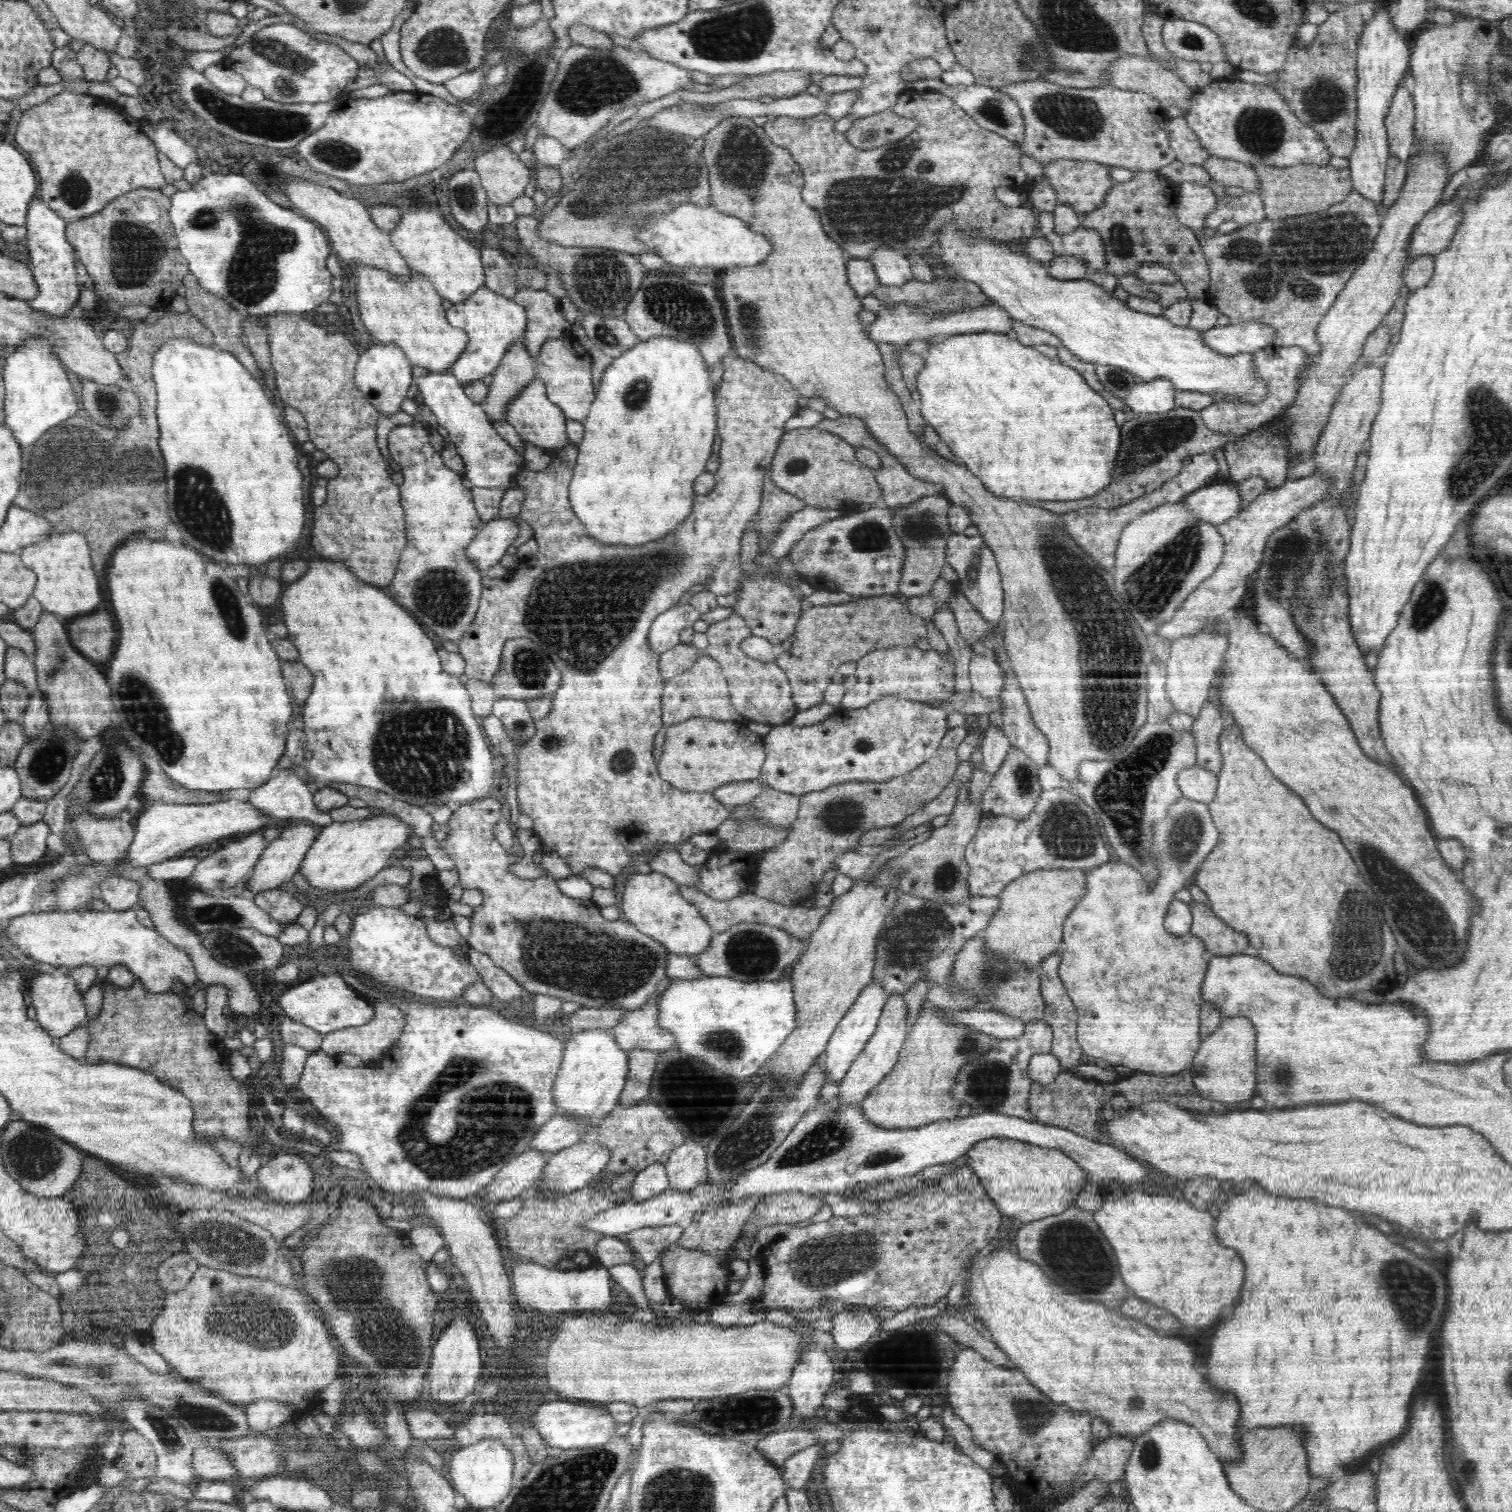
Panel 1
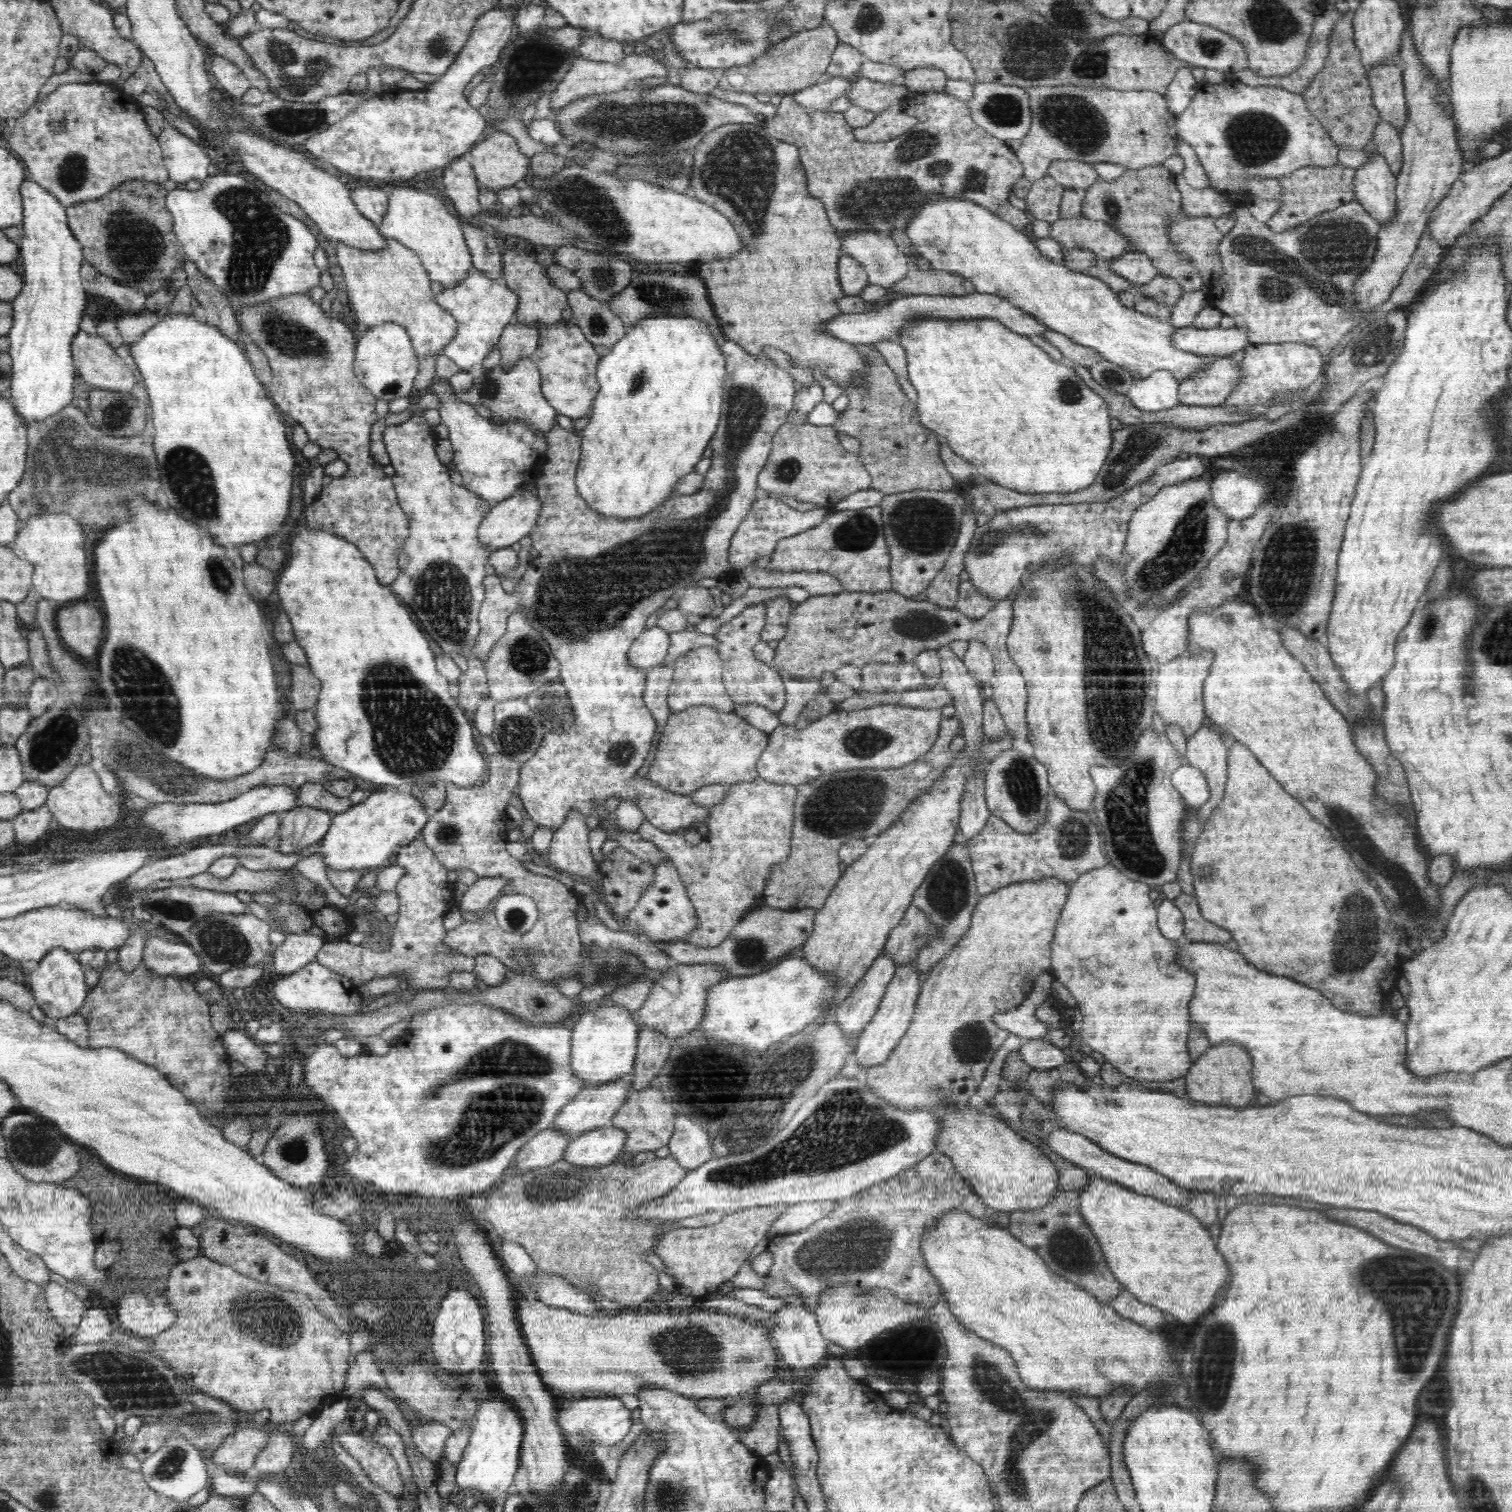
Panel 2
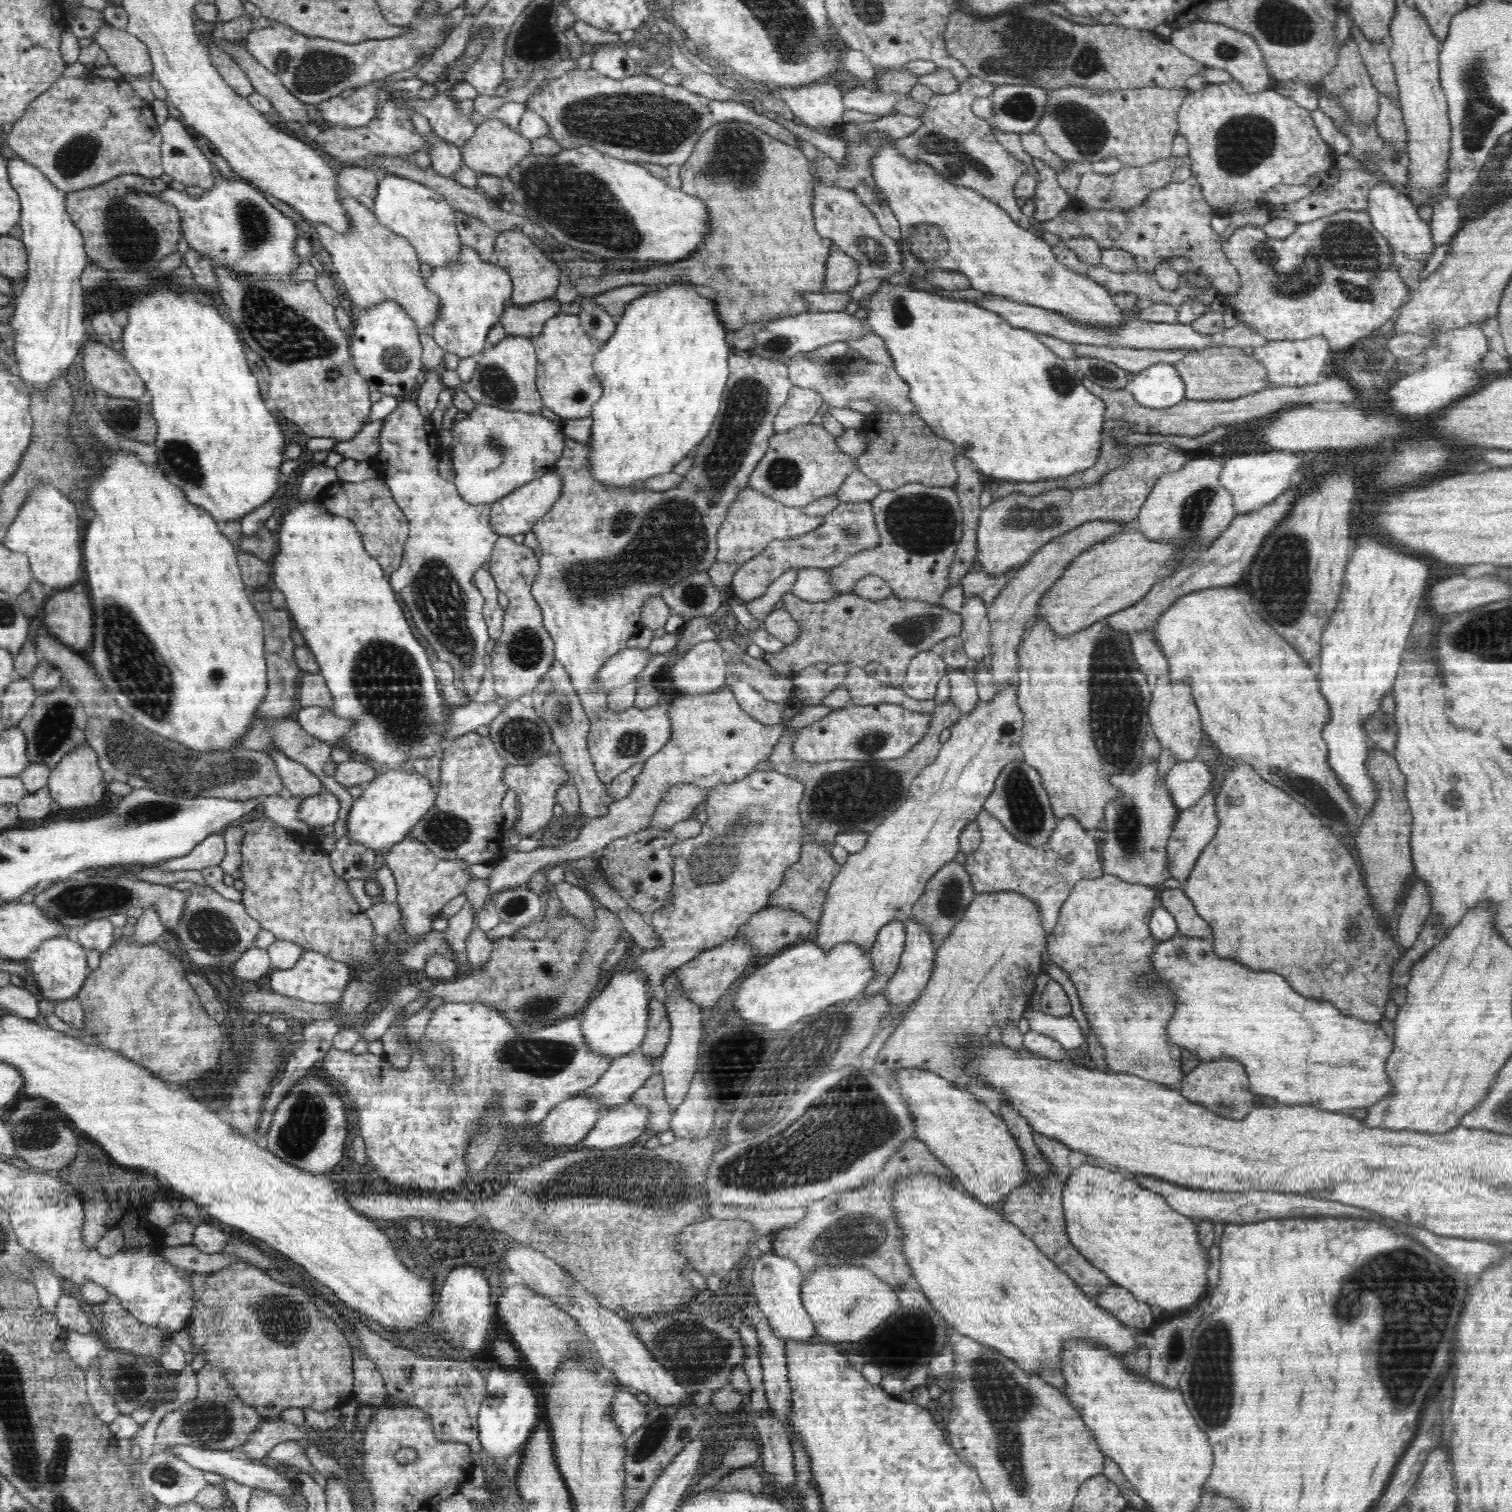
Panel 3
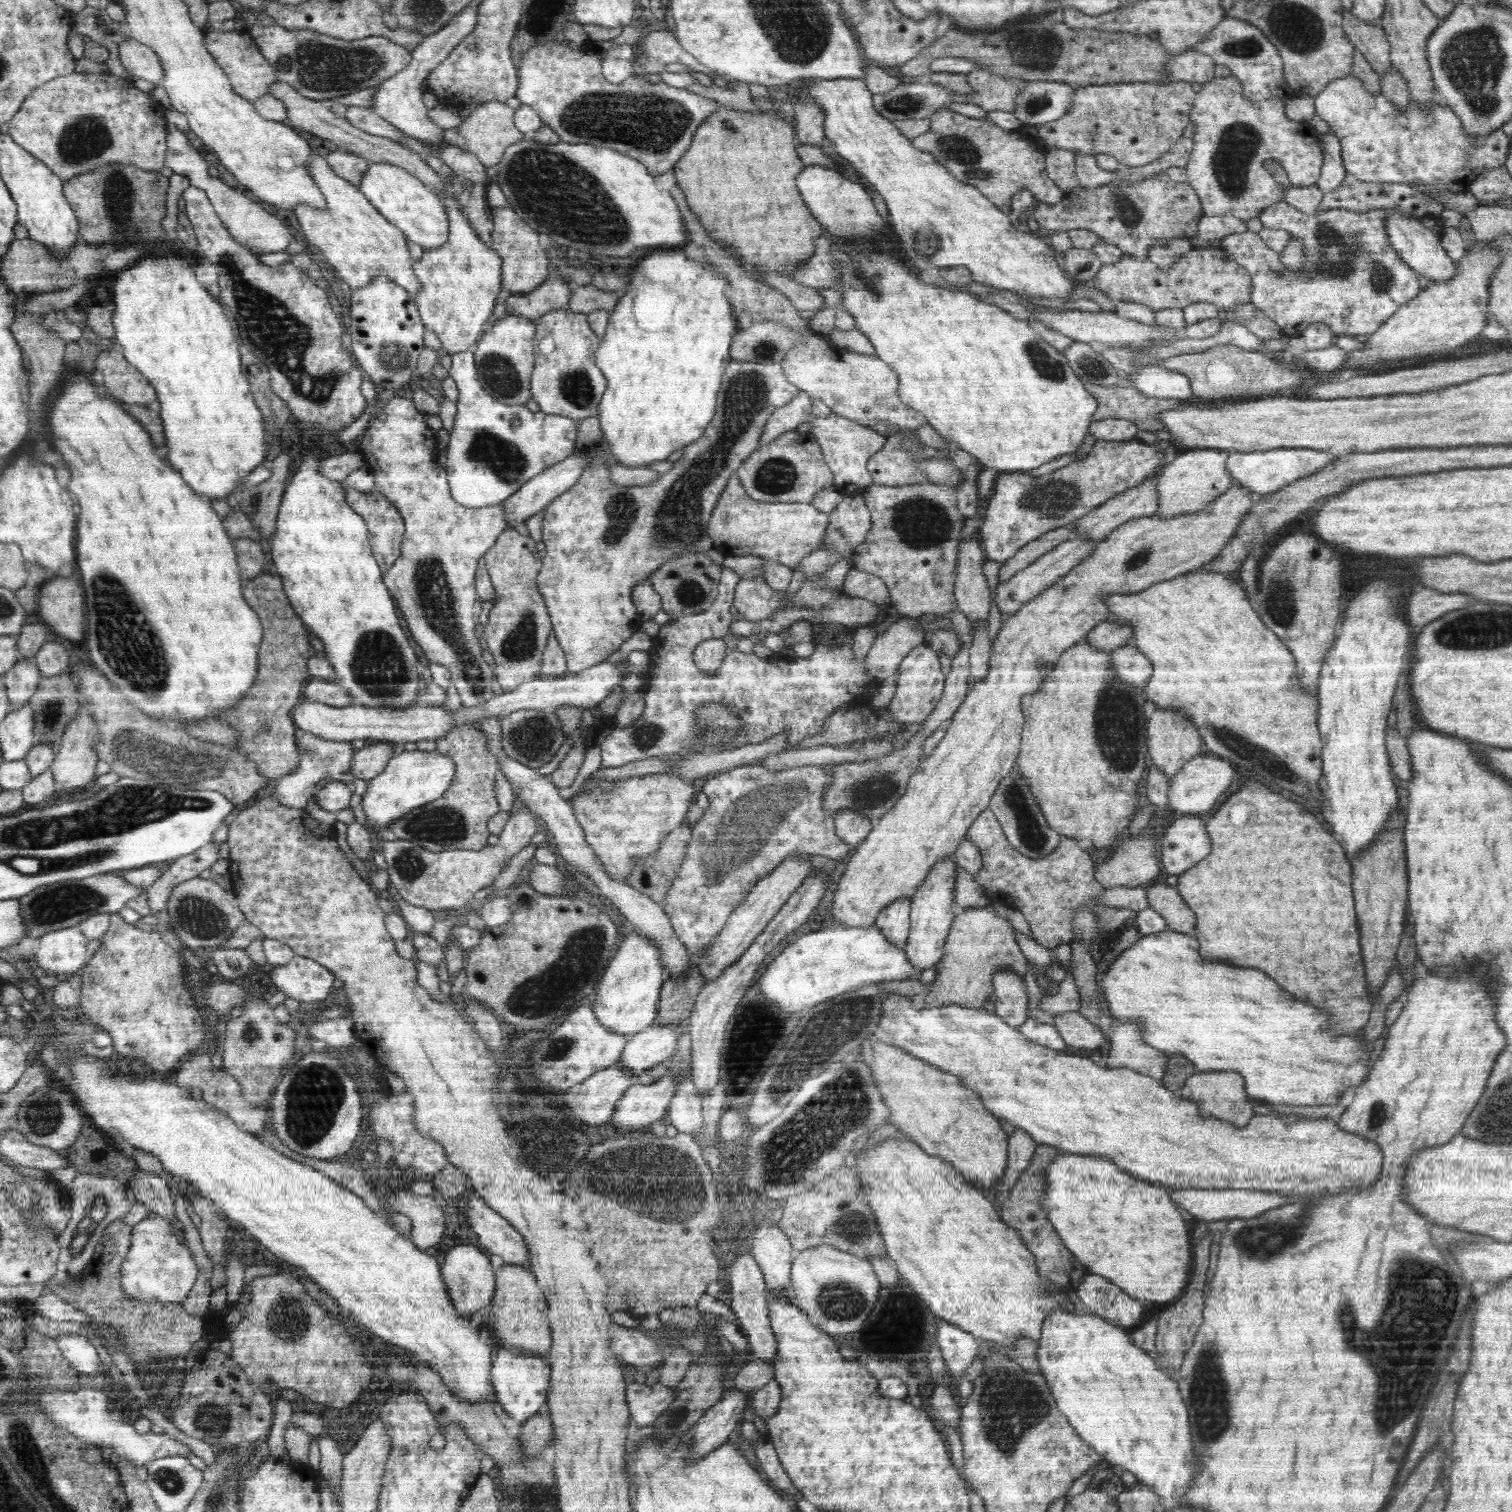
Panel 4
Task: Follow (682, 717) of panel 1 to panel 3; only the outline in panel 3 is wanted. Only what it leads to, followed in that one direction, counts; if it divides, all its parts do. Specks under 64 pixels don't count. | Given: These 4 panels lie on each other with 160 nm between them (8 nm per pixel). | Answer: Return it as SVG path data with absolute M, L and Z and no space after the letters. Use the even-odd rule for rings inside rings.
M718 641L696 643L673 666L671 682L681 694L677 698L714 693L724 687L726 664L724 649Z

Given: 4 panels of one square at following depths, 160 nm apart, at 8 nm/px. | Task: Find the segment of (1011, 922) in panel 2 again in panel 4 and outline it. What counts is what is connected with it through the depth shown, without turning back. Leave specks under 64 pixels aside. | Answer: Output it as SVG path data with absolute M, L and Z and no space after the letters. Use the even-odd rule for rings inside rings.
M984 907L968 908L955 916L948 932L943 957L936 964L937 977L930 986L925 1006L960 1005L968 1009L984 1009L984 1002L992 998L992 977L1000 970L1024 978L1026 957L1014 936L1014 928L994 914L994 910Z

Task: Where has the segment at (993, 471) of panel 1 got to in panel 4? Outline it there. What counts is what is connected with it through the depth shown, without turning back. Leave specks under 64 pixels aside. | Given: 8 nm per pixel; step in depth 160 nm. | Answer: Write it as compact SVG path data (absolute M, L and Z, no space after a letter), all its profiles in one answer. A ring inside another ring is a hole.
M856 241L855 245L844 246L844 252L851 256L852 262L837 266L840 283L838 290L842 292L842 303L839 307L855 318L857 324L855 328L863 332L873 344L876 357L898 373L900 380L898 393L901 401L920 412L940 436L962 450L970 452L972 458L978 458L984 466L998 468L1000 472L1029 472L1053 458L1070 455L1079 449L1084 437L1089 433L1088 427L1094 422L1092 416L1098 410L1097 400L1084 389L1084 384L1076 377L1066 356L1043 340L1038 326L1032 325L1029 320L1019 320L1014 314L996 305L987 304L976 295L972 296L964 291L952 291L946 289L946 286L939 287L932 285L932 282L922 281L918 272L913 267L906 266L894 252L885 252L874 245L864 245L864 241Z

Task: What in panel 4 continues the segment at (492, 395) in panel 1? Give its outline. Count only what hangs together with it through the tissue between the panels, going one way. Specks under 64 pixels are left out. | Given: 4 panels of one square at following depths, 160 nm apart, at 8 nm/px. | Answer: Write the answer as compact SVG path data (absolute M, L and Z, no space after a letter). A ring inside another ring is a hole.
M556 272L530 293L512 293L506 300L506 312L536 320L551 310L569 308L573 287Z

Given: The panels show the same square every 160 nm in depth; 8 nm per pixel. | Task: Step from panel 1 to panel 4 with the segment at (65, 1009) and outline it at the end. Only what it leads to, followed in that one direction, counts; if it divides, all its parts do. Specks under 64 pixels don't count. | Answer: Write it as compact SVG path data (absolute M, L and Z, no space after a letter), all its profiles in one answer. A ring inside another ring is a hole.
M77 926L46 933L36 942L36 962L47 974L77 976L93 956L87 942Z

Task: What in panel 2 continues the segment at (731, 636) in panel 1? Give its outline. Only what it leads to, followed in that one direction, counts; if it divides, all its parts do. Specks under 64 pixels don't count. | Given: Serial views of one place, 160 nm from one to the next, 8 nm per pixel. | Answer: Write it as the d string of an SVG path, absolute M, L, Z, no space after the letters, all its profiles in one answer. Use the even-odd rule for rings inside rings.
M754 603L746 606L740 614L736 615L728 624L724 624L717 631L716 639L720 644L716 650L722 658L723 683L726 686L727 693L735 705L756 704L777 714L783 709L786 702L786 689L783 678L773 668L758 660L754 654L754 646L761 641L761 631L765 626L765 608L764 604Z

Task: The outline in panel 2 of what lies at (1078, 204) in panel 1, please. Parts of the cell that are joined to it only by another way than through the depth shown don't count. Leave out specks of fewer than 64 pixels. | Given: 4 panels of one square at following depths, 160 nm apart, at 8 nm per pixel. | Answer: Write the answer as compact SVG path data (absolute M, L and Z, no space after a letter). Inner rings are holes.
M1060 159L1052 161L1047 168L1047 174L1066 189L1085 192L1094 185L1099 174L1092 164L1078 160Z

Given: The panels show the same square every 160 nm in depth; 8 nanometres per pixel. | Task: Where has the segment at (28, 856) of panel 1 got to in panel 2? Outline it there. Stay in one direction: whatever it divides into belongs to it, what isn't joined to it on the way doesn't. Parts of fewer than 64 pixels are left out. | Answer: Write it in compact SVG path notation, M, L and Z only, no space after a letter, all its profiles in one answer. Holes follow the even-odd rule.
M46 803L34 810L23 810L11 818L18 846L38 844L36 840L40 840L48 832L52 820L52 812Z

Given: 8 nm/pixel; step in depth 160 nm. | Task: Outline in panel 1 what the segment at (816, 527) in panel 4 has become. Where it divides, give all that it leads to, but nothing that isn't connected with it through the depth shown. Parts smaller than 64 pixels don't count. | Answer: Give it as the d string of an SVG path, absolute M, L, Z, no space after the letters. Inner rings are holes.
M806 505L783 522L782 529L779 530L775 540L771 542L766 554L778 559L786 556L794 549L804 534L822 525L823 522L842 516L841 512L842 509L819 509Z

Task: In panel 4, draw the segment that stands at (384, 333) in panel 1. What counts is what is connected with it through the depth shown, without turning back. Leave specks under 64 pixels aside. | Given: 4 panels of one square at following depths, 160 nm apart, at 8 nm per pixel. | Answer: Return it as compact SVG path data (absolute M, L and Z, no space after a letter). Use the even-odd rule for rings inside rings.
M322 156L311 158L310 175L326 199L327 209L298 205L293 211L308 242L322 250L337 276L352 290L362 289L380 276L388 277L415 298L423 286L414 274L405 234L388 222L356 185L338 176Z

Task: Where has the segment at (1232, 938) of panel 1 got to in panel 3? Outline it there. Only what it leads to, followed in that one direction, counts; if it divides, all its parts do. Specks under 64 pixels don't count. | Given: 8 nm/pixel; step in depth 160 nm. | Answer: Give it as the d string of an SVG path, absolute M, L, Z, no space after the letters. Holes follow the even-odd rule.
M1166 888L1160 894L1160 904L1175 918L1180 936L1210 938L1212 927L1197 913L1194 904L1182 888Z

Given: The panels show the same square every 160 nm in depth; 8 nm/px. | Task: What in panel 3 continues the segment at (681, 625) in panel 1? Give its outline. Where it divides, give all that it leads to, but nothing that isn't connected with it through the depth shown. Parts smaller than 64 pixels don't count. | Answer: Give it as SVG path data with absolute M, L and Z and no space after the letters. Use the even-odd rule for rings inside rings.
M626 648L609 658L598 672L603 690L612 690L635 680L653 656L645 649Z

